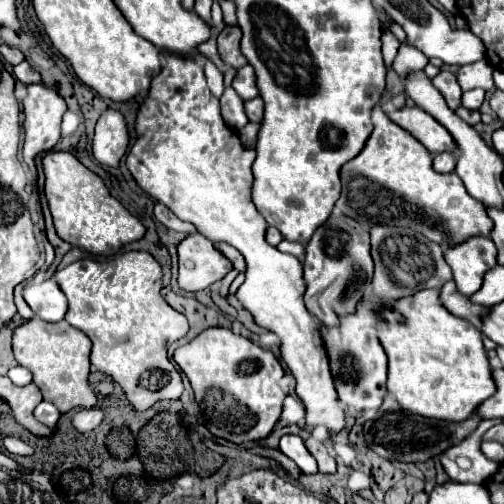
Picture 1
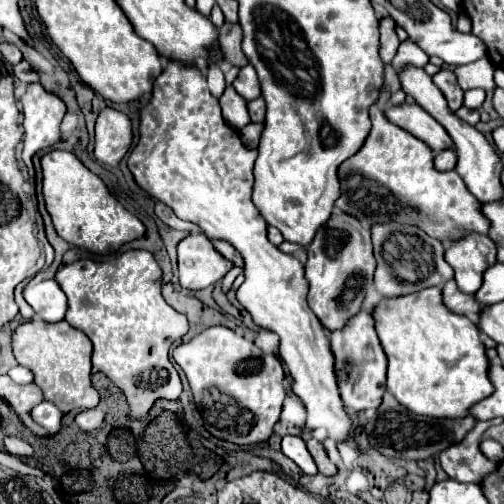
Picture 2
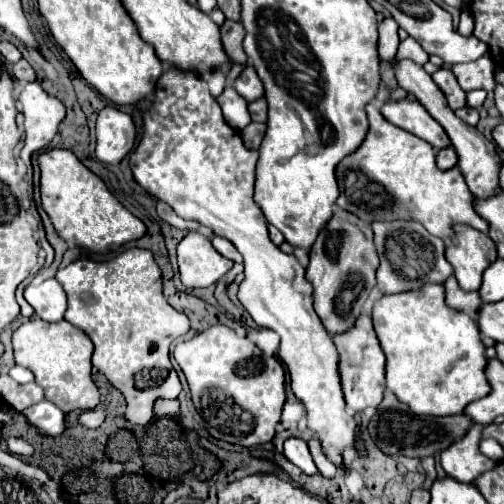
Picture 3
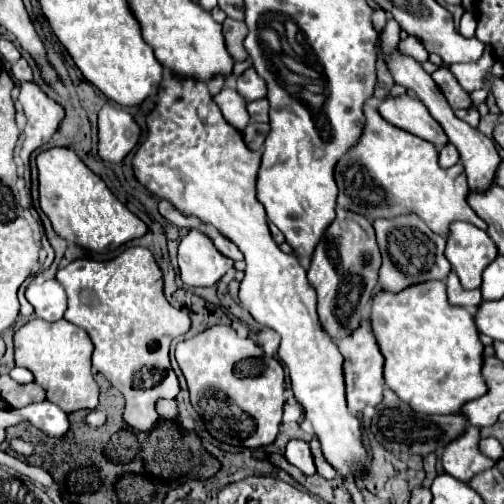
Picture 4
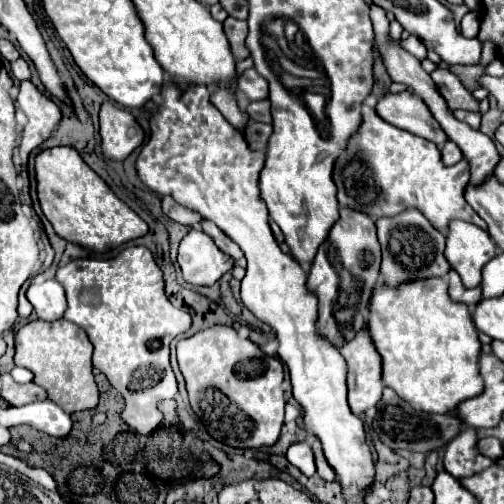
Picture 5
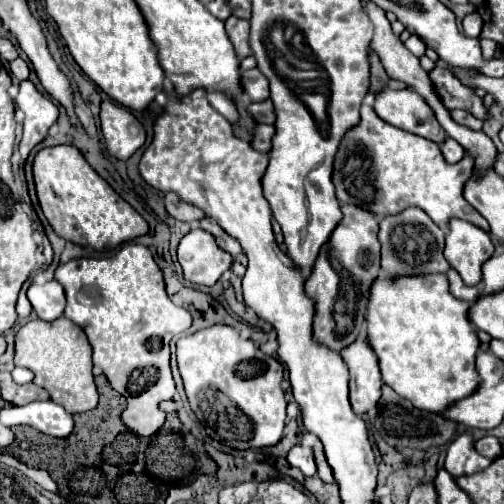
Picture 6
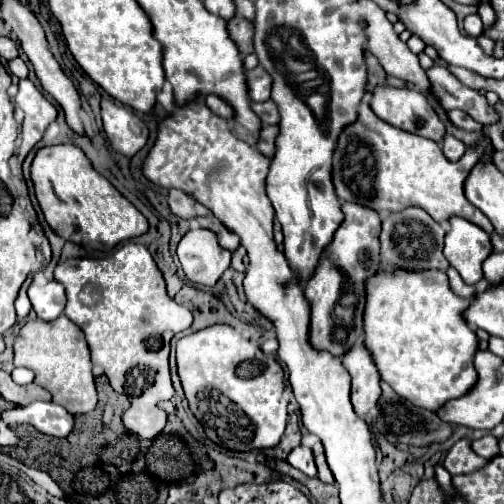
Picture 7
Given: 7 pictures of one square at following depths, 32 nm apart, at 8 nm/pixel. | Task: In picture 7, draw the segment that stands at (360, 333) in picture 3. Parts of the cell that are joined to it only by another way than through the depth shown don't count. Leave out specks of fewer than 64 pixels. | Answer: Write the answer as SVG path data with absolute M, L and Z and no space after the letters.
M364 346L352 348L344 354L344 368L352 376L352 406L354 412L364 418L380 398L380 374L374 368L374 360Z

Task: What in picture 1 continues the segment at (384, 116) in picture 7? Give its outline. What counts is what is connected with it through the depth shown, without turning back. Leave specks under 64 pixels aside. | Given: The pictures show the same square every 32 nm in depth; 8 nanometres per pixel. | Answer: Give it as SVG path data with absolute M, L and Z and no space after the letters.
M404 106L388 114L392 122L400 128L408 130L416 140L420 140L432 154L438 152L456 152L456 142L452 140L450 132L436 122L428 112L418 106Z

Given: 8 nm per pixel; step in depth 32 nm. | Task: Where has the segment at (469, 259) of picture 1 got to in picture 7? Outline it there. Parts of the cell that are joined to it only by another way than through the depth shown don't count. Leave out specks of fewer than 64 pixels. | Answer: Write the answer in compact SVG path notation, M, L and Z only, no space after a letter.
M452 216L444 240L444 256L460 272L466 284L478 284L482 276L482 262L492 254L490 236L476 224Z

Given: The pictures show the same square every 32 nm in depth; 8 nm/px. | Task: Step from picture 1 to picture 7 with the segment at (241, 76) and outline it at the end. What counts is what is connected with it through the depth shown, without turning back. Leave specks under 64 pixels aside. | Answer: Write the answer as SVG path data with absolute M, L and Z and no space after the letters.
M262 66L248 70L246 76L248 76L250 100L252 102L266 102L270 98L270 90L272 90L272 76Z

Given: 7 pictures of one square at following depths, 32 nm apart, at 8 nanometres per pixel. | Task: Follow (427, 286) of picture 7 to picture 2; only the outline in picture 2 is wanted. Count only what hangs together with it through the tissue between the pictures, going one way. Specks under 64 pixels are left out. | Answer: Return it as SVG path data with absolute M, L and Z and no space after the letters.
M432 286L406 296L382 298L374 306L372 316L376 322L380 344L388 358L386 388L410 412L416 412L420 416L436 416L436 418L460 418L468 416L472 404L492 394L494 386L488 380L488 358L486 358L486 348L480 340L480 330L468 316L454 314L444 306L442 288Z

